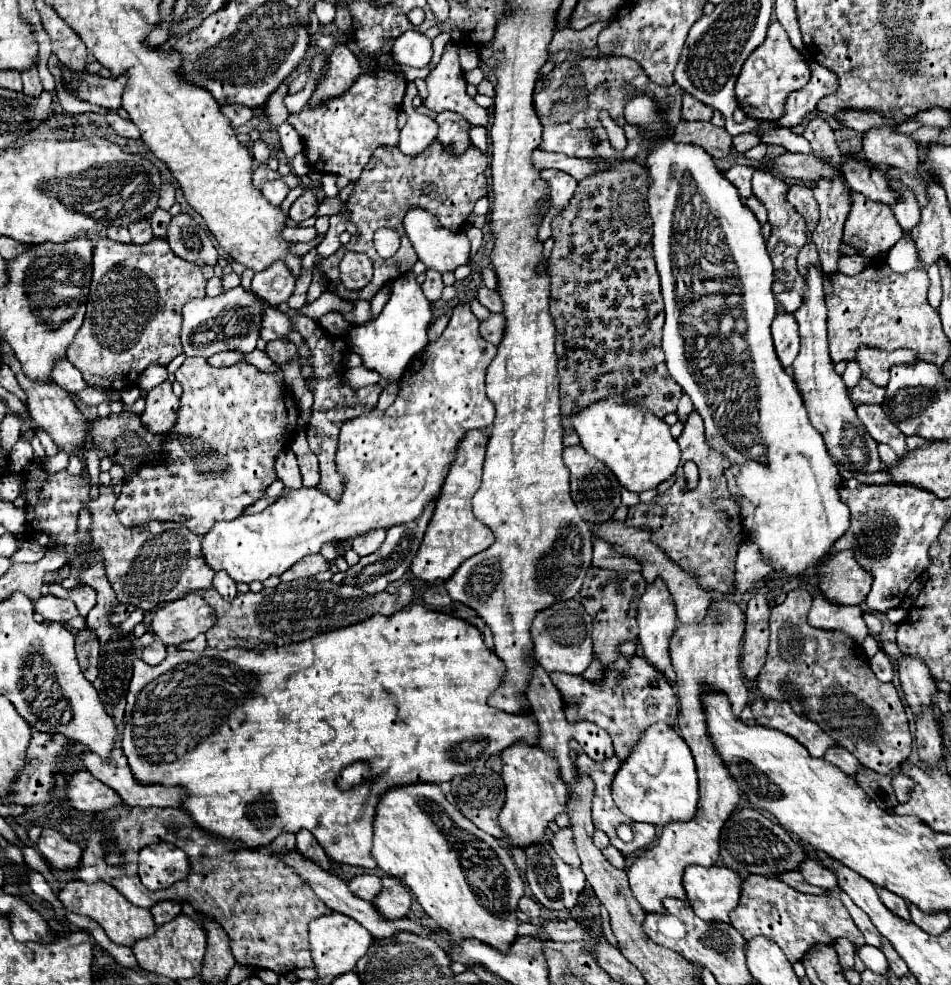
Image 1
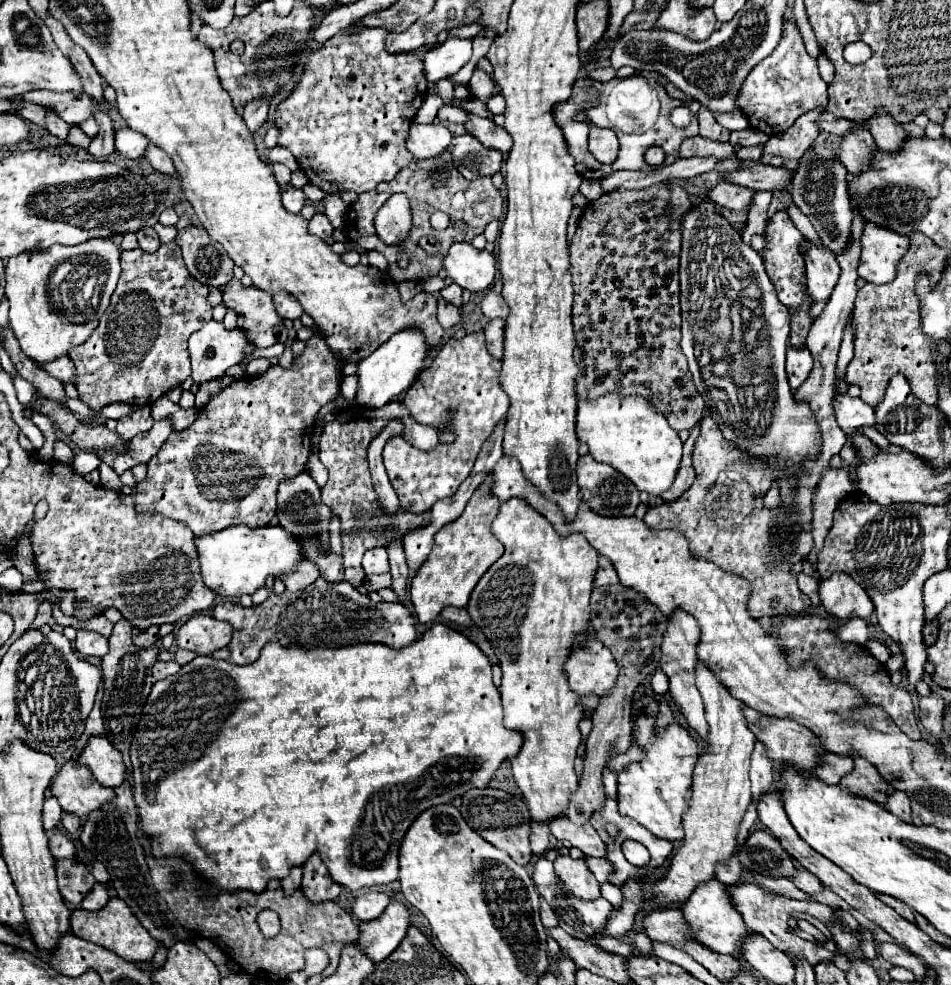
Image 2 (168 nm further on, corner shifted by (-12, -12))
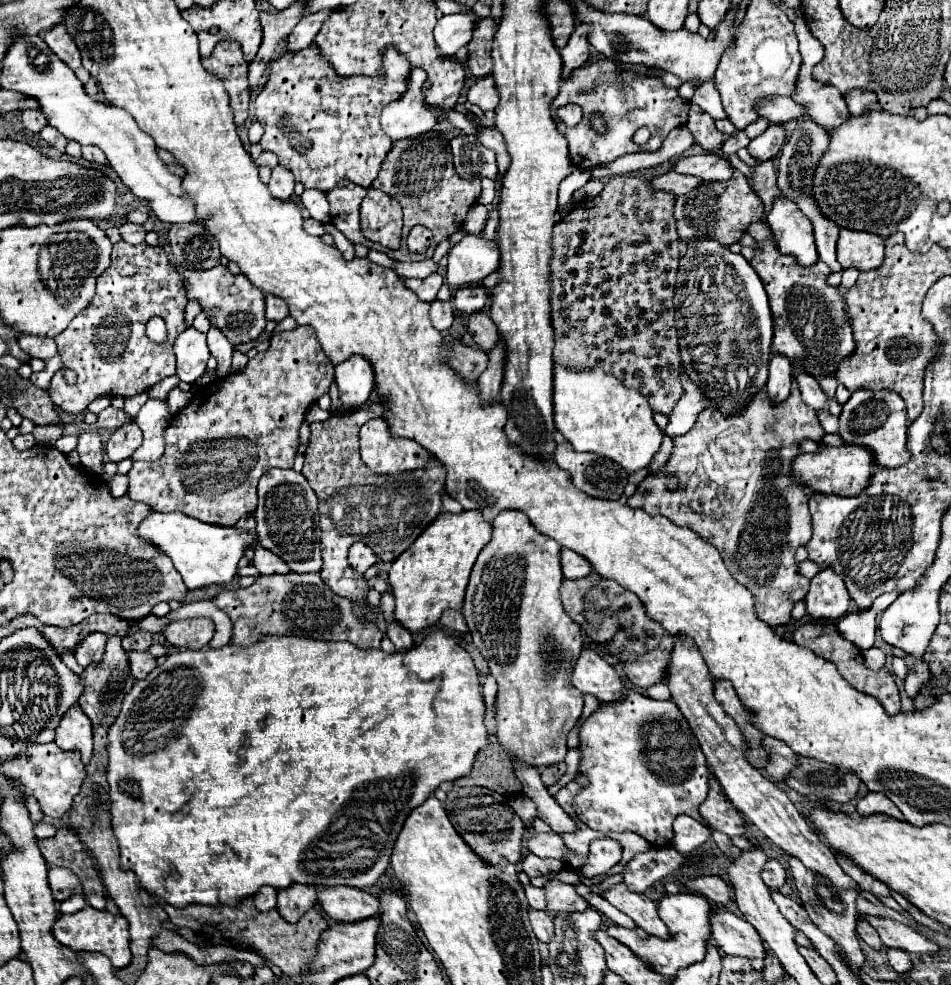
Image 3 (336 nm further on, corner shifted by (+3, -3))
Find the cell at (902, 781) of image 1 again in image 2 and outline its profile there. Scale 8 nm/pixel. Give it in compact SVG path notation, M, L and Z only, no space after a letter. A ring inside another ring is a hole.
M893 792L885 804L885 808L895 814L897 818L901 818L903 822L911 822L911 798L907 798L907 794L903 792Z

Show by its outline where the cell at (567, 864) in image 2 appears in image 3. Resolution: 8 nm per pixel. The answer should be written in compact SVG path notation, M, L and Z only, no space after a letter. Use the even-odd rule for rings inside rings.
M548 879L544 885L546 889L546 911L550 917L556 917L556 913L574 913L588 907L588 903L576 893L574 885L562 883L560 879Z

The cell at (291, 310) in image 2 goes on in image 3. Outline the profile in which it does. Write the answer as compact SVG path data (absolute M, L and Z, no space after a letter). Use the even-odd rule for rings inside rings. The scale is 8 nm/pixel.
M266 295L266 319L280 323L284 317L288 317L286 301L276 295Z

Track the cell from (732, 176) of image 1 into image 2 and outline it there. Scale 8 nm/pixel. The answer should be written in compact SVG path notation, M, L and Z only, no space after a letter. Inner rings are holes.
M721 182L713 190L709 190L707 196L717 206L723 206L723 208L729 208L729 210L743 210L753 202L755 190L745 188L745 186L737 186L733 182Z

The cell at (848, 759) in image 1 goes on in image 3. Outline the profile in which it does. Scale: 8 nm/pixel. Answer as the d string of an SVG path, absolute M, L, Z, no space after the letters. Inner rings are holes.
M766 735L762 737L762 745L766 747L768 753L768 765L764 769L768 771L768 775L776 777L778 781L784 781L784 775L788 775L792 767L796 767L798 755L786 743Z

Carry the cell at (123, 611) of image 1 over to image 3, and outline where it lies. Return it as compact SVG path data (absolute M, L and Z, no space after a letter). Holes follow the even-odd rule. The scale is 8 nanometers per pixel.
M136 629L122 639L122 647L126 651L148 651L152 647L152 635L144 629Z

